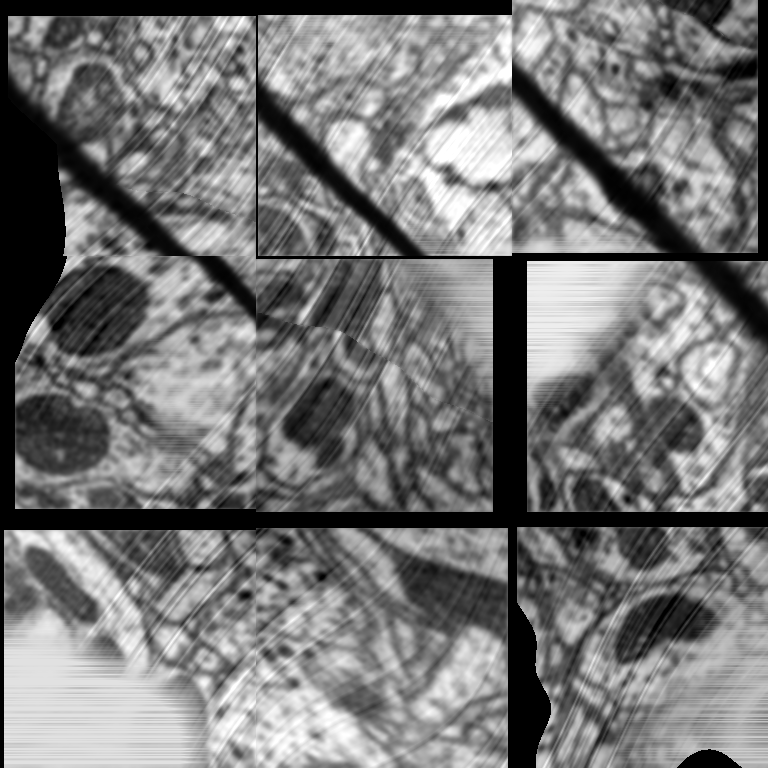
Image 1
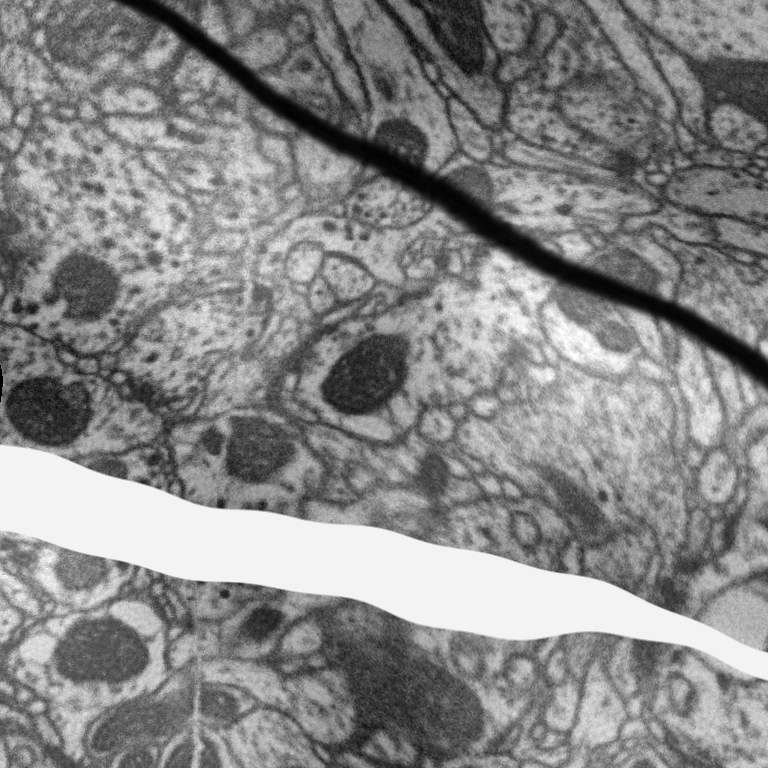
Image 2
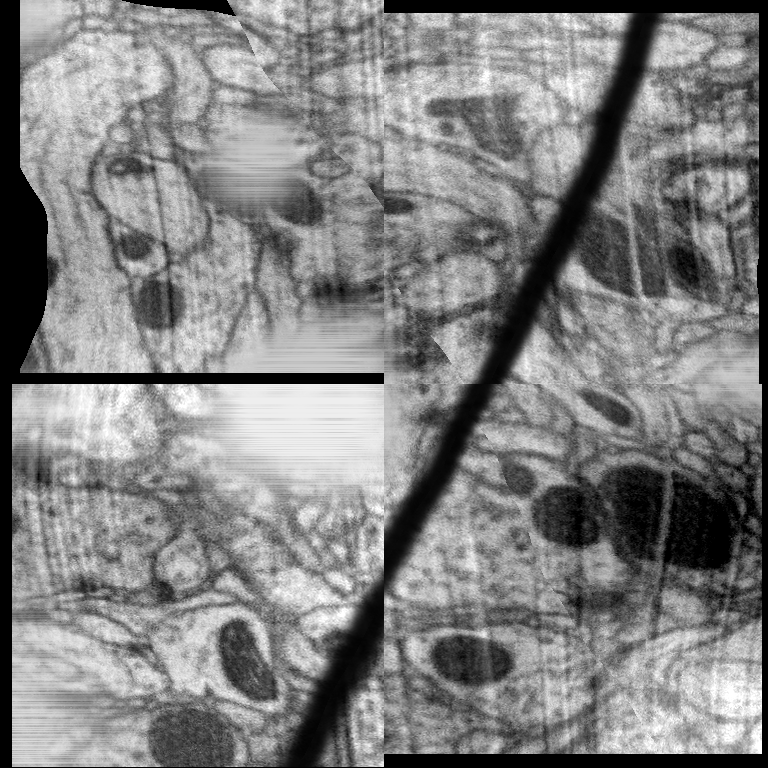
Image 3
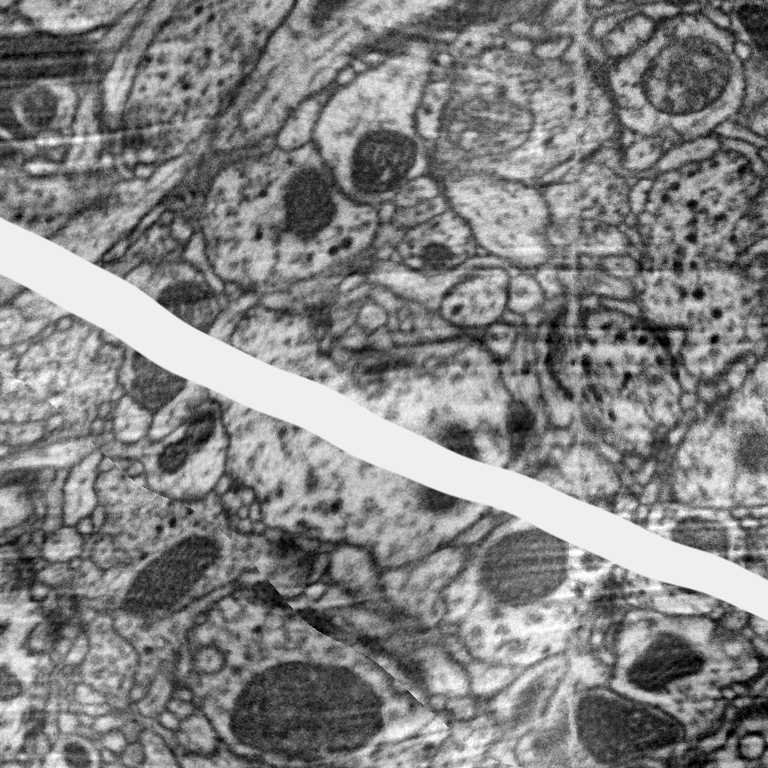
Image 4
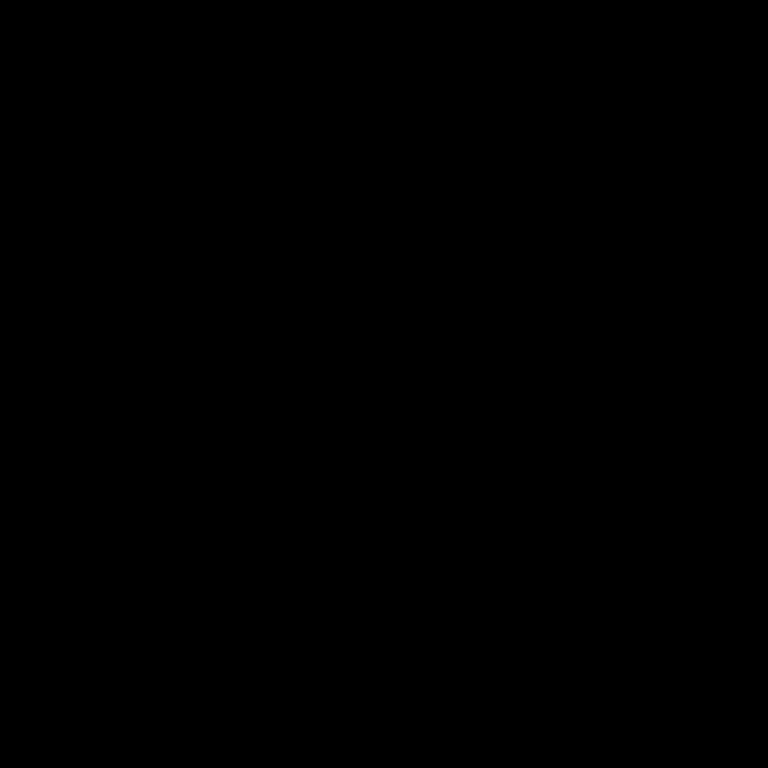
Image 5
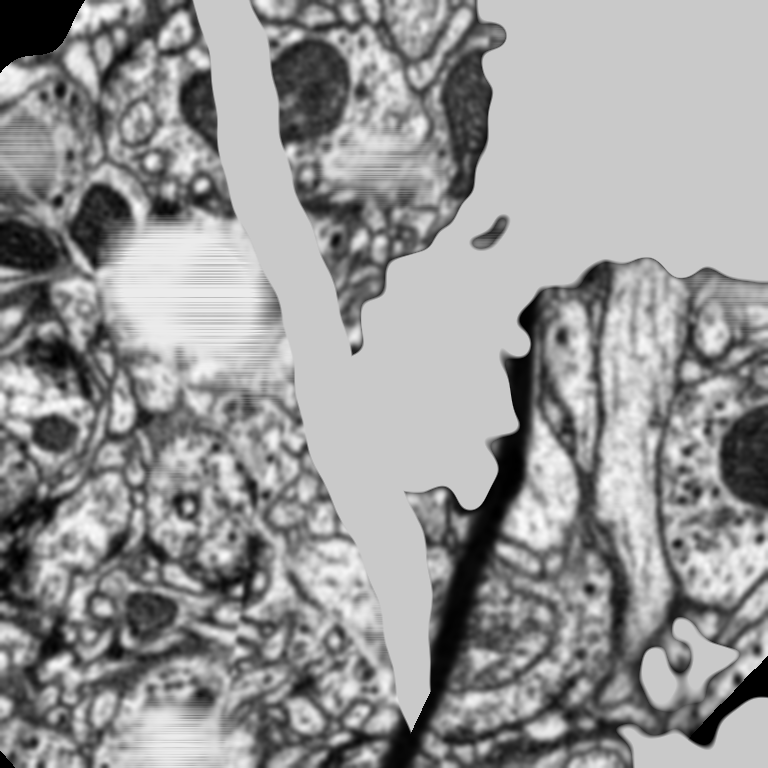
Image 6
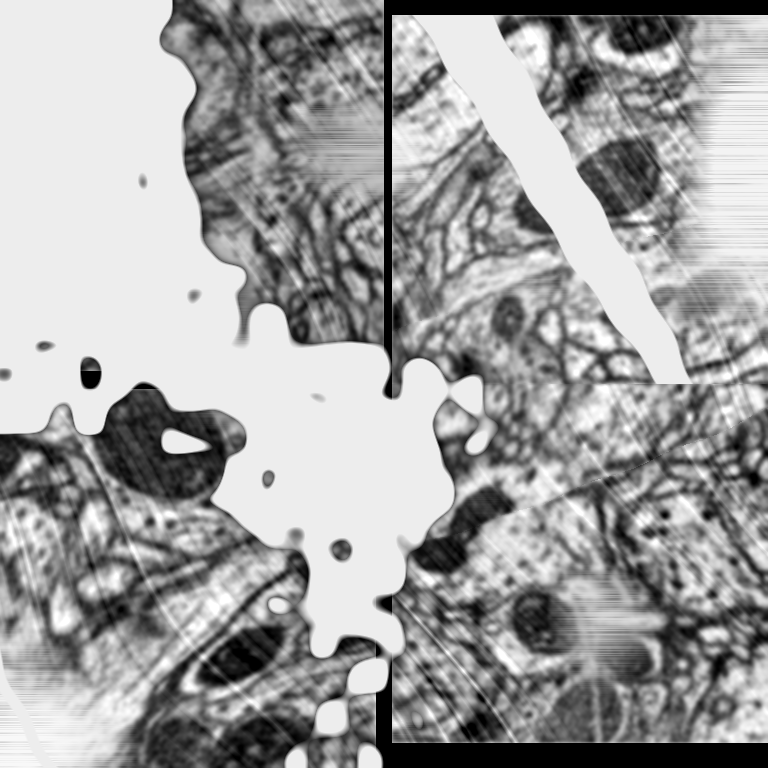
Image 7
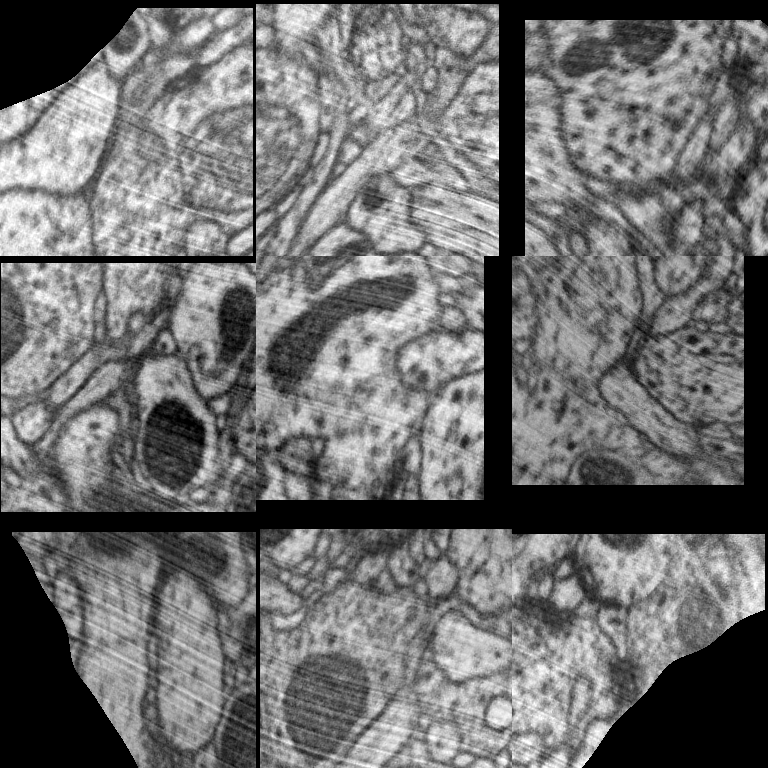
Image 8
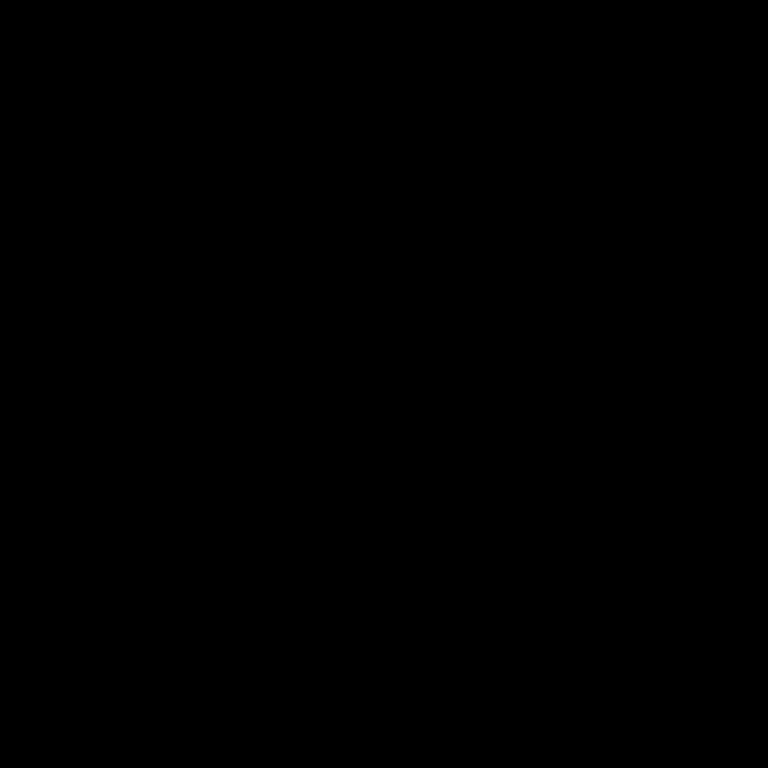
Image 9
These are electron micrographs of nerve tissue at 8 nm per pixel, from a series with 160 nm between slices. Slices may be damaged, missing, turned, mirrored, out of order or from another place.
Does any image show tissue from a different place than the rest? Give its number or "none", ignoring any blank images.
3

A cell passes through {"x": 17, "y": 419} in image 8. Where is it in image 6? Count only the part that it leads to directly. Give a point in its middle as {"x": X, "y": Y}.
{"x": 712, "y": 335}

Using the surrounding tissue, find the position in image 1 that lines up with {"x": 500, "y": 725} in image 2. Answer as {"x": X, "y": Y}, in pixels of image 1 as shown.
{"x": 292, "y": 171}

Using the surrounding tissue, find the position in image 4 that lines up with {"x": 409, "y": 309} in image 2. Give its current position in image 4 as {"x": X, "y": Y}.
{"x": 392, "y": 364}

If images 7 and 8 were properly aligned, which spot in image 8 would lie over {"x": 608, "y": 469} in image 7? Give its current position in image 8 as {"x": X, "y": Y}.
{"x": 601, "y": 357}

